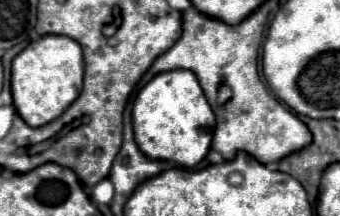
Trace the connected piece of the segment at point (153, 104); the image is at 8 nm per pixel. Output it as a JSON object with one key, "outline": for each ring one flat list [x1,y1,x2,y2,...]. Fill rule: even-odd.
{"outline":[[183,68,157,74,141,88,133,104,133,132,137,146,153,160,169,160,183,168,197,166,209,152,215,126,215,114,195,74]]}

